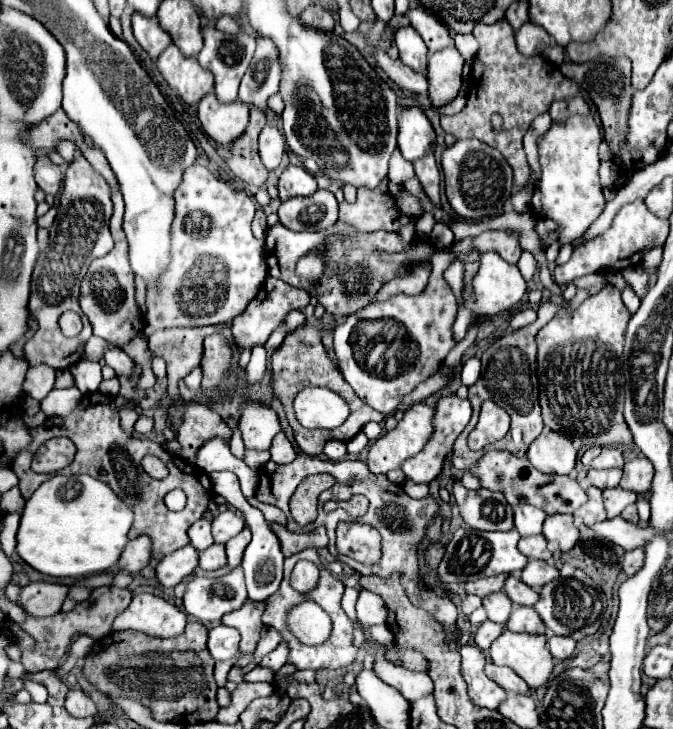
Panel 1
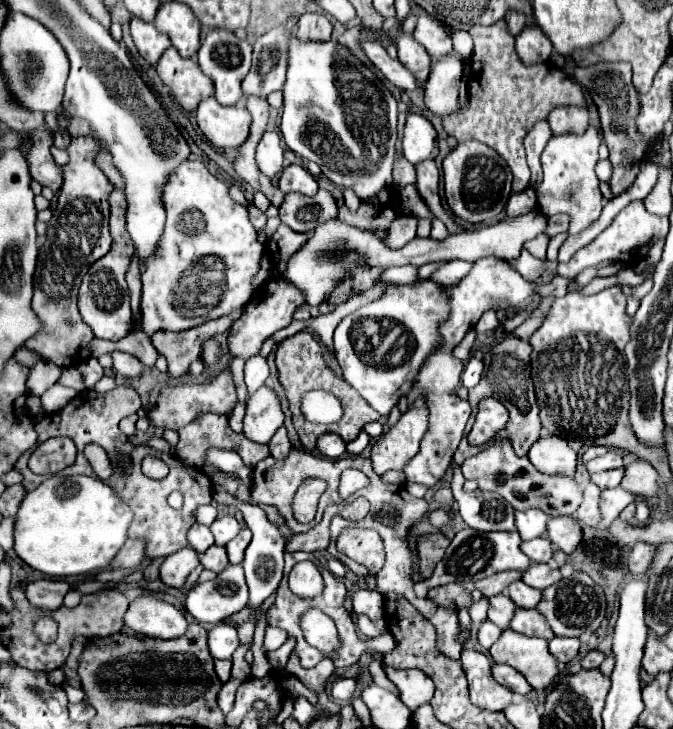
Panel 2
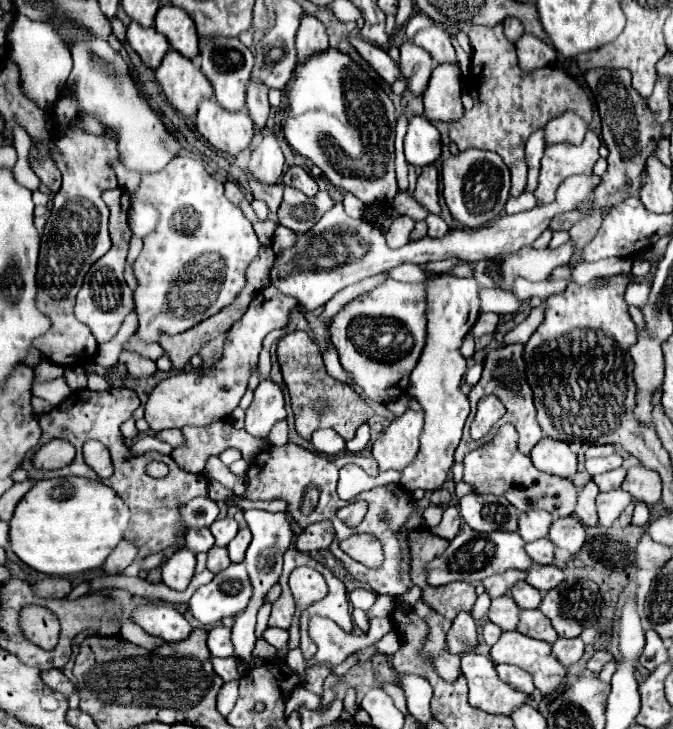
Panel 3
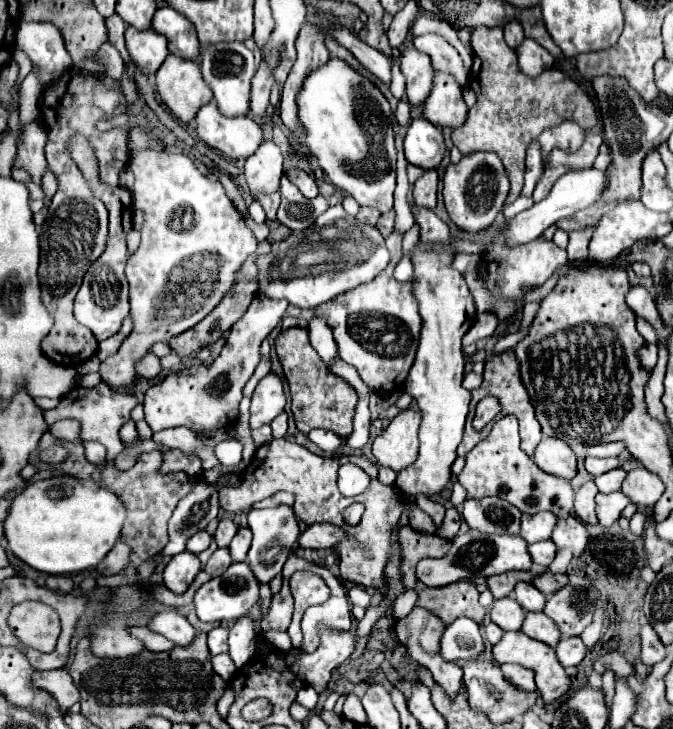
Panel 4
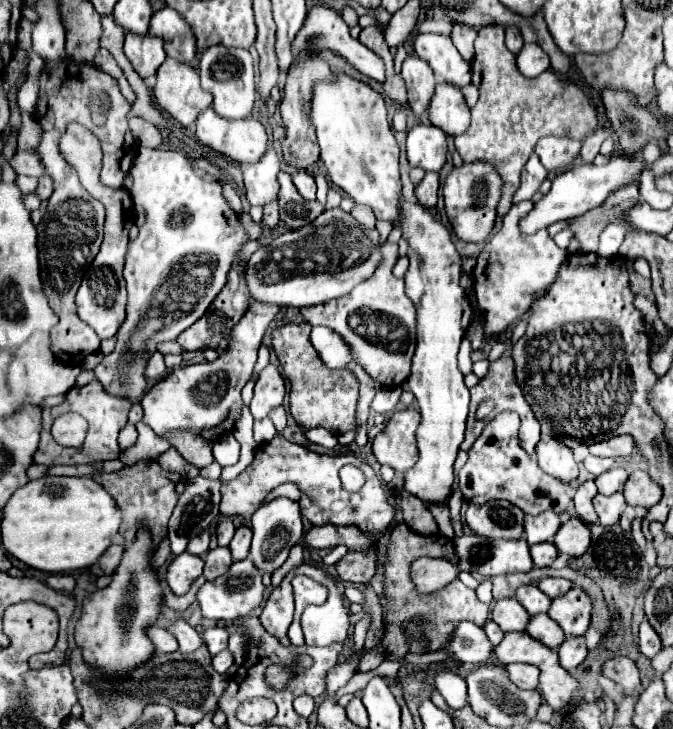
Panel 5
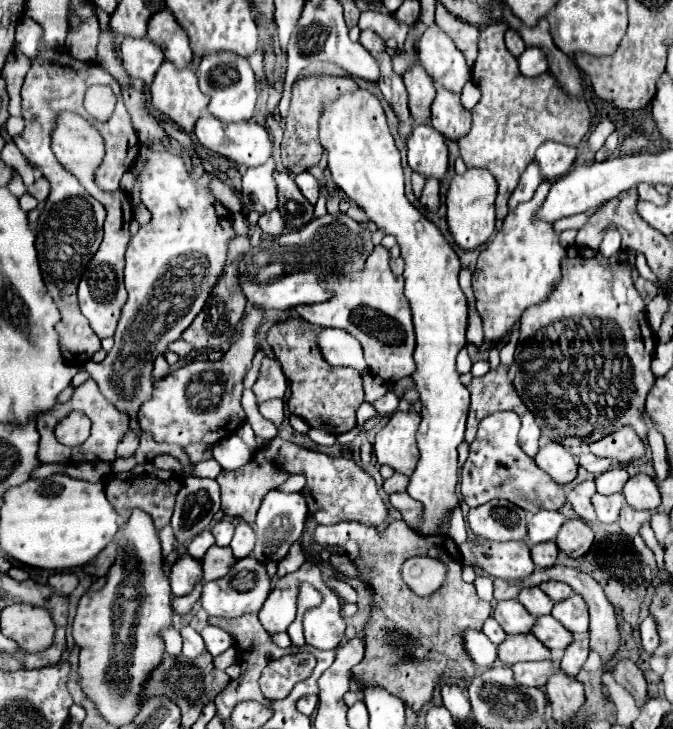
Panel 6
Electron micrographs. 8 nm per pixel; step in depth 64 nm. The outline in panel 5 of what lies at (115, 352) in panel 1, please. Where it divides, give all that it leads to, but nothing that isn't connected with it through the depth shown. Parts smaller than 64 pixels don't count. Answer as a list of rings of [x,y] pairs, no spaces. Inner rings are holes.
[[[154,352],[154,354],[150,356],[148,364],[146,364],[146,378],[158,378],[158,376],[164,374],[164,370],[166,370],[166,366],[164,366],[162,354]]]

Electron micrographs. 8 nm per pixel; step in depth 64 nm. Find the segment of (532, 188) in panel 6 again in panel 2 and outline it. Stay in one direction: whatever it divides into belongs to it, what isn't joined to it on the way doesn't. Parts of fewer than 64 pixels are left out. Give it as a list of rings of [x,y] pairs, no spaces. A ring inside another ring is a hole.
[[[546,120],[538,122],[524,138],[524,146],[526,146],[526,156],[528,156],[528,166],[532,170],[532,180],[530,180],[530,186],[538,186],[540,184],[540,154],[546,146],[546,142],[550,140],[552,136],[552,130],[548,128]]]

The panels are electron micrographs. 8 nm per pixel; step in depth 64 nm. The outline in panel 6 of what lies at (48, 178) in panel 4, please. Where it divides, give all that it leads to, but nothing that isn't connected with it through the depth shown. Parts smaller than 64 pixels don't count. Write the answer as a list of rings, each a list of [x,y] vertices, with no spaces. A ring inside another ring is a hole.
[[[40,176],[30,188],[28,188],[28,194],[32,194],[36,200],[44,202],[48,198],[48,192],[50,192],[50,184],[48,180],[44,180],[44,176]]]

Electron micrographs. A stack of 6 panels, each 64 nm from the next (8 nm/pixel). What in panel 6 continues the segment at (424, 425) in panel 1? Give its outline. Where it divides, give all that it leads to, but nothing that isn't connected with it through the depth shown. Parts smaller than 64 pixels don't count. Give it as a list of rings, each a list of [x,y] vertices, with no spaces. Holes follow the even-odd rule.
[[[396,410],[388,424],[376,434],[374,454],[378,464],[386,464],[400,474],[410,476],[418,462],[416,448],[416,430],[420,424],[420,416],[416,412],[400,412]]]

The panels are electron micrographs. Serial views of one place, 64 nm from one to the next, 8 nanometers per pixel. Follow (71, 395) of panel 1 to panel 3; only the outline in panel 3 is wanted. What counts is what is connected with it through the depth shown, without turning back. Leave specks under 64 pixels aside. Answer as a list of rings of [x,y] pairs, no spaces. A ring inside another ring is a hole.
[[[56,378],[56,380],[46,382],[46,384],[34,384],[32,386],[32,394],[48,400],[52,406],[58,406],[72,394],[72,390],[64,382],[64,378]]]

